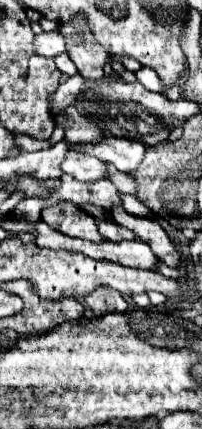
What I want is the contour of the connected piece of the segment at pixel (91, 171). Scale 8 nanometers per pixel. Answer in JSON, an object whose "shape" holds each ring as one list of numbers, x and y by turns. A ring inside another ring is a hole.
{"shape":[[70,151,62,163,62,173,70,173,78,177,78,181,98,181,106,179,106,169,104,161,90,157,86,153,76,153]]}

